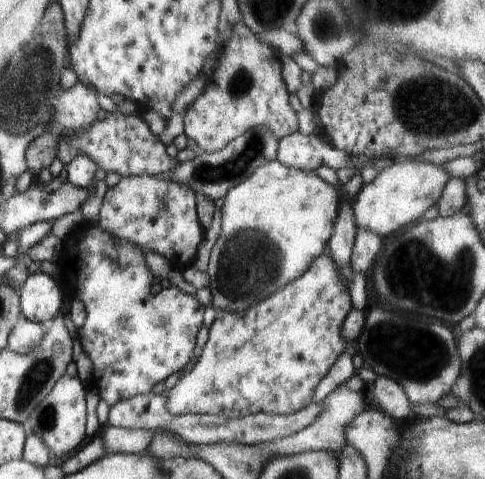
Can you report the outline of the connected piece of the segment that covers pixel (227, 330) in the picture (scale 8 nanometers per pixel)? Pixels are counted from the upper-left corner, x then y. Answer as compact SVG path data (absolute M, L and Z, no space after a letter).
M321 254L306 272L270 294L238 312L217 310L209 328L208 340L200 358L188 374L184 374L172 390L166 391L166 408L173 415L220 414L228 418L248 416L256 412L292 414L312 402L314 390L320 380L348 348L349 341L342 338L342 324L352 307L350 293L331 256Z

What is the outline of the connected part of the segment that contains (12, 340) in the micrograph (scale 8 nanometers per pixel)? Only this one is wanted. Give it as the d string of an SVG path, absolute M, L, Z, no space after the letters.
M22 316L18 324L12 328L10 336L8 336L6 349L11 351L13 355L32 352L40 344L40 340L44 338L47 327L44 324L32 322Z

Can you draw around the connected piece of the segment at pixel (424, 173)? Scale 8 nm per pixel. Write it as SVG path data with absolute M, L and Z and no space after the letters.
M394 161L388 168L383 168L372 182L364 184L359 190L352 205L355 225L374 232L385 242L392 233L398 233L399 228L422 218L426 210L438 202L448 178L448 172L441 164Z

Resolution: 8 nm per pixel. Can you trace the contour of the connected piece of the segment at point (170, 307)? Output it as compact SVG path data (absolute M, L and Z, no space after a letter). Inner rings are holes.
M84 223L74 234L64 240L63 248L72 248L72 250L76 250L76 248L78 248L78 250L80 250L80 252L78 252L78 264L80 264L80 266L78 266L78 278L80 278L80 280L84 280L84 282L80 282L80 286L78 286L77 297L84 302L87 315L84 326L82 326L82 328L78 327L77 339L78 342L80 342L82 350L86 353L86 356L90 358L90 362L92 362L93 376L92 380L90 380L90 384L97 388L98 396L100 396L100 398L110 406L134 396L150 394L152 393L152 388L154 388L155 384L165 382L170 374L178 372L178 370L182 370L184 366L194 359L193 352L196 344L196 334L203 326L203 314L206 306L204 306L204 304L202 304L194 295L183 292L177 285L170 285L168 288L158 290L158 294L152 294L150 291L153 280L152 272L150 272L150 270L148 270L148 266L146 266L144 250L138 245L133 245L132 243L122 244L120 240L116 240L115 237L113 237L109 232L106 232L98 224ZM74 234L78 235L78 240L76 240L76 242L70 242L69 239L72 238Z

